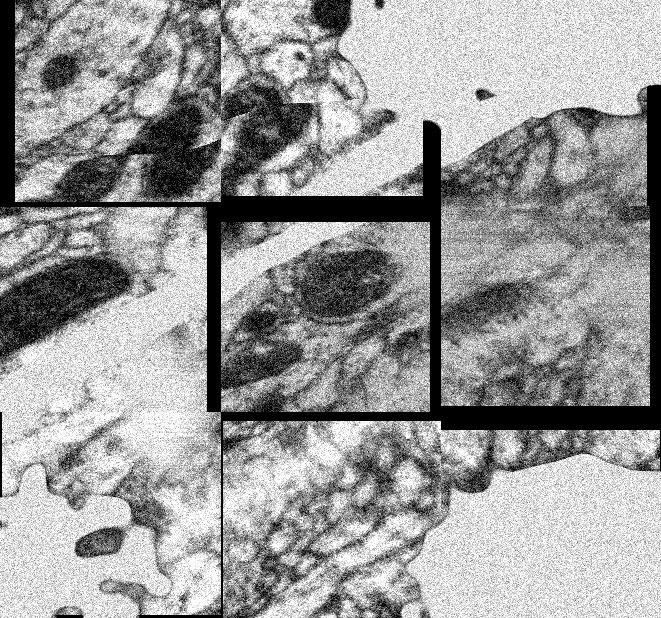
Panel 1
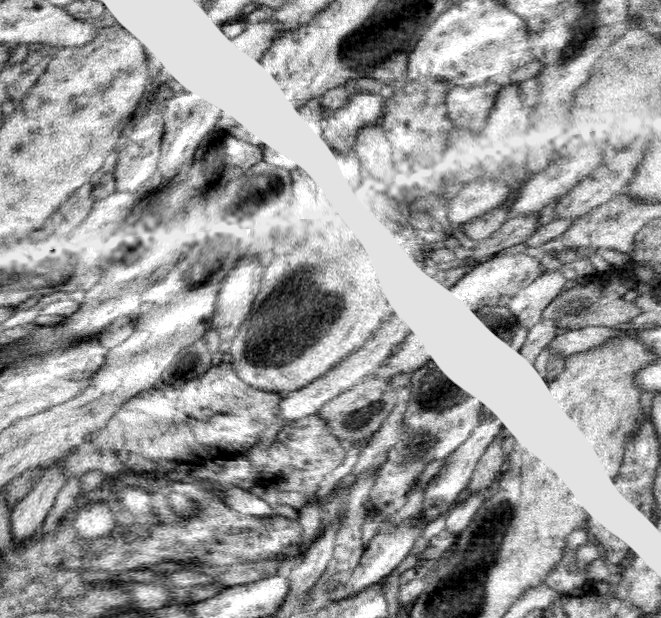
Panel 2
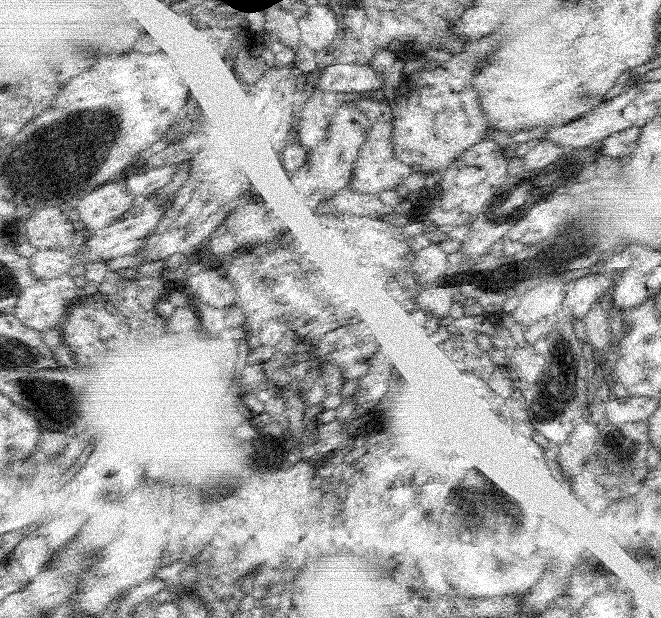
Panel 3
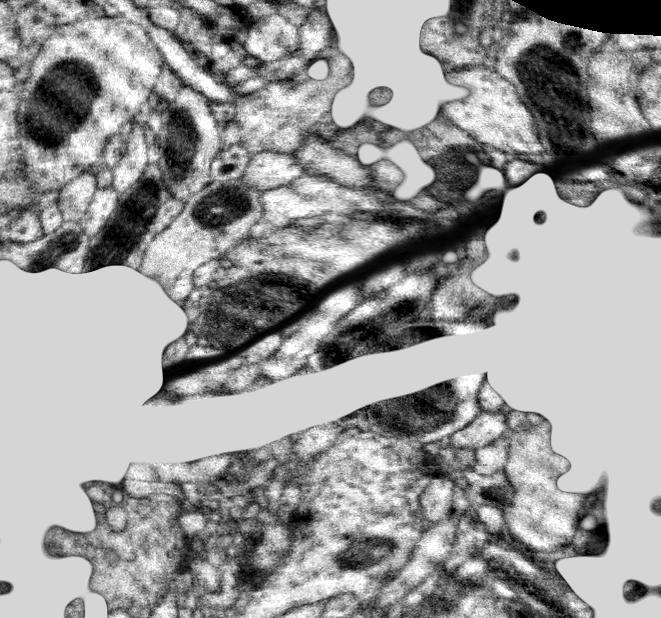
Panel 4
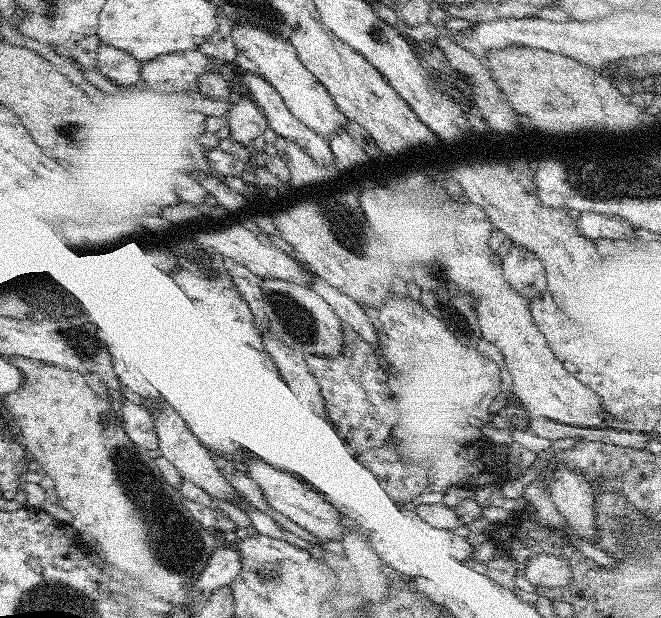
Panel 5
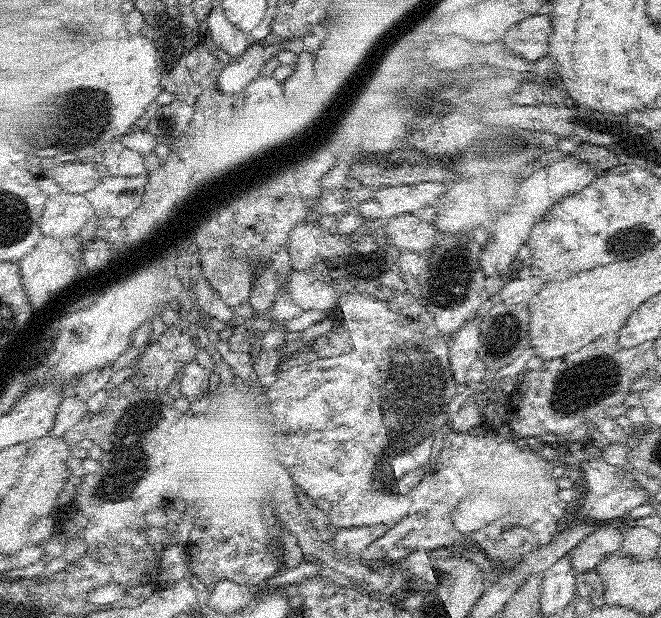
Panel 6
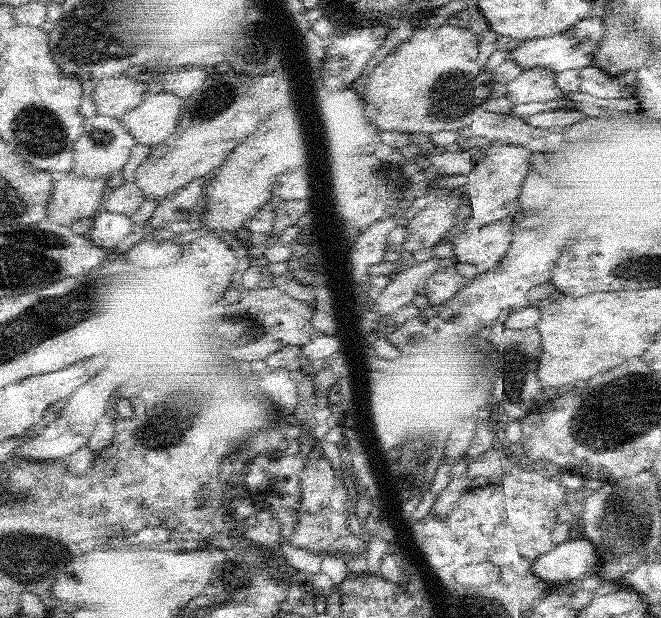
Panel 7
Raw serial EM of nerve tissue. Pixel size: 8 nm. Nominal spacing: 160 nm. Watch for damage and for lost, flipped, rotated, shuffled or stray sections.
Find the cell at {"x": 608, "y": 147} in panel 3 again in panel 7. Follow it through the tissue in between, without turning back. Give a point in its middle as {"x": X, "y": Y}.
{"x": 595, "y": 82}

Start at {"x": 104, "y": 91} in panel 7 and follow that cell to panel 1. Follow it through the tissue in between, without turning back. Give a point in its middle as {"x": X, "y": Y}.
{"x": 86, "y": 136}

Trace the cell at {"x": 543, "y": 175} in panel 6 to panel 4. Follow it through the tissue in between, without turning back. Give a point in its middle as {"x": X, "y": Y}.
{"x": 489, "y": 425}

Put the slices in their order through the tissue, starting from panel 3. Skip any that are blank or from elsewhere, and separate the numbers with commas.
3, 6, 7, 4, 1, 2, 5

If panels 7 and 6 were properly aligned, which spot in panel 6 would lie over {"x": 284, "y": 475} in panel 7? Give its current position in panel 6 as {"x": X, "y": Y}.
{"x": 227, "y": 517}

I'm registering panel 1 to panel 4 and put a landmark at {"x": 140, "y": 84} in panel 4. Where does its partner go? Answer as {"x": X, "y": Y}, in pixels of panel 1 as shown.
{"x": 160, "y": 12}

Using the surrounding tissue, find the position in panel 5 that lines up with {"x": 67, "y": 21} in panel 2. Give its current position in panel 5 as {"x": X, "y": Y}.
{"x": 587, "y": 28}

